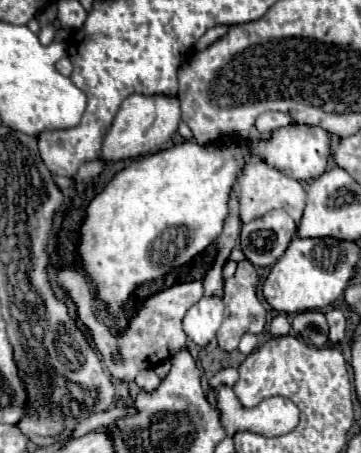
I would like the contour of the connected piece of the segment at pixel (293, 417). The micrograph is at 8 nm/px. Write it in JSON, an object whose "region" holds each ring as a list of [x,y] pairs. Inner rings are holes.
{"region":[[[219,386],[217,388],[217,408],[221,412],[221,426],[223,426],[227,436],[233,436],[239,430],[249,430],[249,432],[255,432],[255,434],[261,434],[261,436],[281,436],[281,434],[291,432],[299,422],[299,408],[289,398],[273,396],[273,398],[263,400],[259,406],[245,410],[239,404],[231,386]]]}

